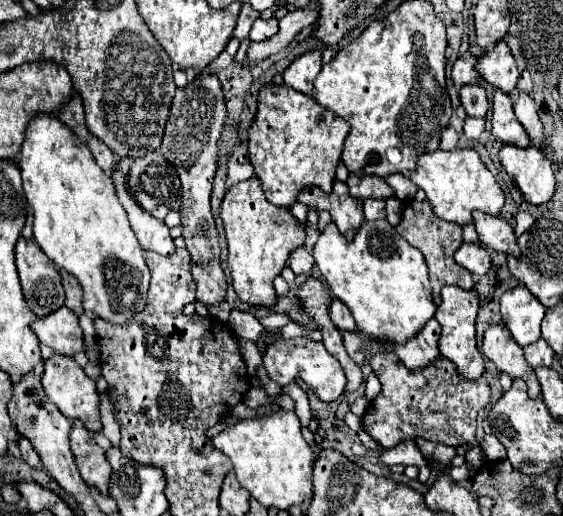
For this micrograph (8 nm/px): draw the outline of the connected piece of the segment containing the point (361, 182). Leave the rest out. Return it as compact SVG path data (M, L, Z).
M350 175L346 185L350 187L350 195L356 197L356 199L388 199L394 195L392 187L376 177L376 175L368 175L368 177L356 177L356 175Z

